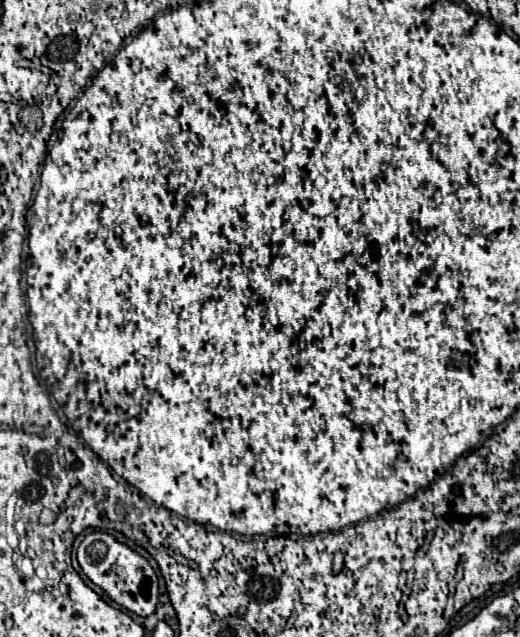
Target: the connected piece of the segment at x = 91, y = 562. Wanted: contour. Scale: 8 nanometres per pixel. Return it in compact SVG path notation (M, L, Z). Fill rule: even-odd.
M92 531L84 537L84 541L78 547L78 563L82 567L82 573L88 579L92 579L94 585L104 589L104 593L120 607L130 609L138 617L154 615L158 603L158 577L150 567L150 563L136 551L118 543L108 533Z

